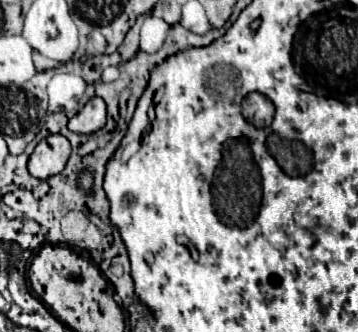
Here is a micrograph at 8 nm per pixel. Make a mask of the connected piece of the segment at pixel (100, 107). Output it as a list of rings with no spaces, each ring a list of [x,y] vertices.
[[[92,98],[86,106],[68,122],[68,128],[76,134],[98,132],[106,124],[106,104],[102,98]]]

